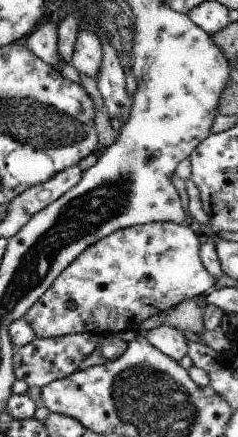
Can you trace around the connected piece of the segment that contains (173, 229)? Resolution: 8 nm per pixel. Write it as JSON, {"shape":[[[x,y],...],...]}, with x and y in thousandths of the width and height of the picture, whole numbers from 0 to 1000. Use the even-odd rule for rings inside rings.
{"shape":[[[618,510],[529,519],[395,554],[345,574],[244,632],[202,666],[101,721],[151,773],[269,771],[340,762],[454,769],[571,753],[597,735],[891,666],[912,636],[891,634],[840,588],[840,551],[794,510]]]}

